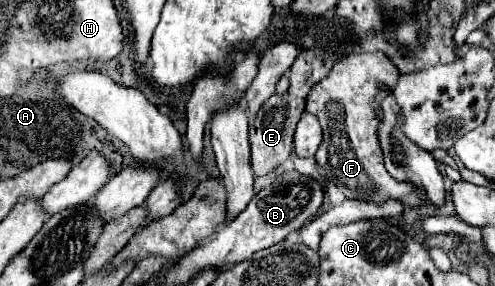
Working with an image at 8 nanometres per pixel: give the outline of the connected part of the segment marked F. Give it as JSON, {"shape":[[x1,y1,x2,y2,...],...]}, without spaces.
{"shape":[[385,52,351,54,341,58,331,74,317,82,307,96,307,112,315,114,323,126,323,142,315,154,317,164,325,170,327,180,333,182,347,198,383,202,397,198,405,204,419,206,421,198,409,182,397,182,383,166,383,152,379,150,379,98,383,86,393,90,399,70]]}

